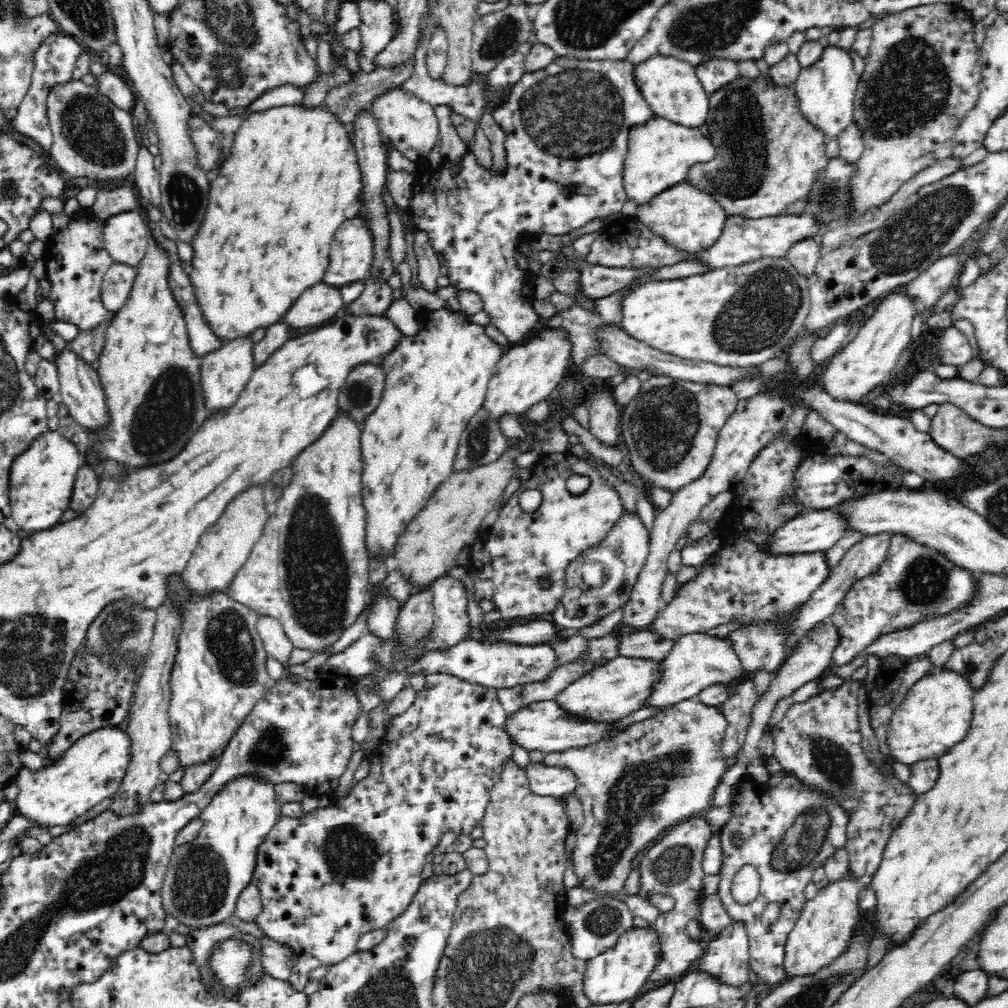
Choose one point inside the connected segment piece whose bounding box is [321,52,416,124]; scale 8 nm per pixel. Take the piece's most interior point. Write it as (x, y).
(345, 101)

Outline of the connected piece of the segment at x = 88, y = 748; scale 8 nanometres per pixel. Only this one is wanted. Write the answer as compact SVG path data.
M122 726L92 732L66 751L60 759L40 770L22 768L14 780L18 794L13 801L16 814L44 830L68 826L118 790L130 762L130 742Z

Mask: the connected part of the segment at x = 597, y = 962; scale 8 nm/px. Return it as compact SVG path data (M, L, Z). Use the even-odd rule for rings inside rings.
M653 926L628 930L608 950L585 960L586 970L582 979L584 996L592 1005L620 1004L634 997L656 968L660 955L657 931Z

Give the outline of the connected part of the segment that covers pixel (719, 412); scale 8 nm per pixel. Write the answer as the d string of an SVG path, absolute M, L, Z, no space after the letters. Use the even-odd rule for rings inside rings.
M651 374L648 380L641 382L636 396L622 407L621 412L621 433L626 450L630 452L630 464L634 472L651 490L664 489L672 494L694 483L711 463L720 429L734 414L738 401L735 392L728 386L700 384Z

